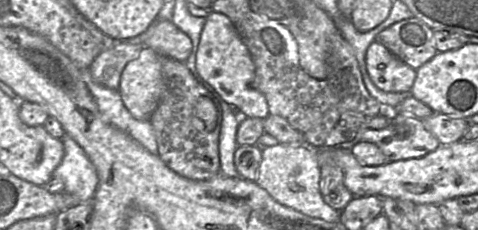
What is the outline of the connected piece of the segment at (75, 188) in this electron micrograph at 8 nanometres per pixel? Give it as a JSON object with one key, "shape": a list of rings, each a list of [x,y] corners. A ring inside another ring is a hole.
{"shape":[[[69,135],[61,138],[64,145],[64,157],[52,173],[52,178],[60,178],[64,182],[65,192],[77,200],[77,203],[92,203],[98,187],[98,175],[83,148]]]}

